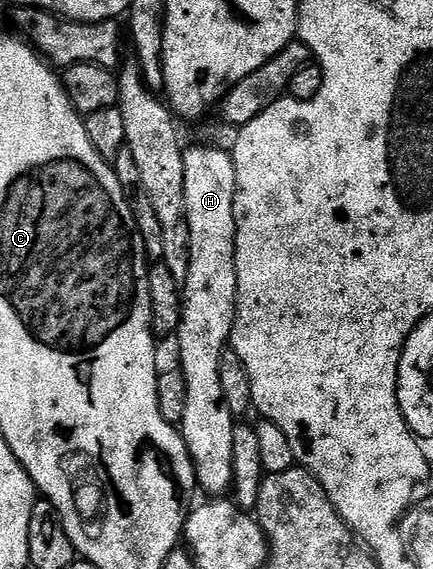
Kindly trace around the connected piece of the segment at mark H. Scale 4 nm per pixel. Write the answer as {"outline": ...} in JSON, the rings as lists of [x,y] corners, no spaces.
{"outline":[[[196,145],[193,149],[190,147],[184,149],[184,194],[186,195],[186,207],[184,208],[184,218],[188,221],[188,255],[186,258],[186,264],[188,264],[188,274],[182,277],[182,304],[180,306],[180,328],[175,334],[174,341],[180,344],[180,362],[178,362],[178,368],[181,373],[184,374],[184,382],[186,383],[186,412],[182,415],[182,419],[179,423],[179,431],[184,436],[184,442],[188,448],[188,454],[192,456],[192,466],[196,472],[196,484],[202,490],[205,489],[208,495],[224,495],[231,490],[232,476],[234,475],[234,427],[237,422],[234,420],[234,414],[230,411],[230,407],[224,401],[224,392],[222,391],[222,375],[218,375],[218,367],[220,366],[220,360],[224,354],[226,346],[229,344],[232,335],[232,324],[236,322],[236,292],[238,291],[238,275],[236,274],[236,224],[234,223],[234,199],[236,198],[236,168],[232,162],[231,152],[227,148],[225,149],[211,149],[208,145]]]}

